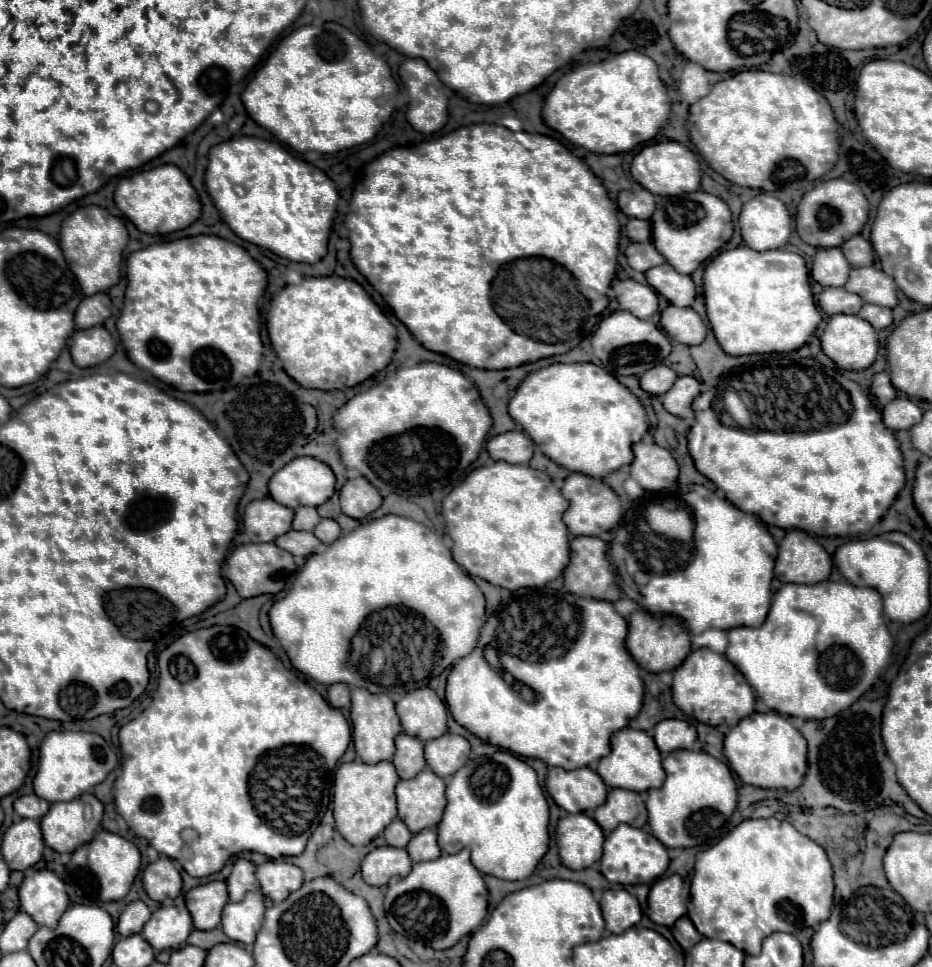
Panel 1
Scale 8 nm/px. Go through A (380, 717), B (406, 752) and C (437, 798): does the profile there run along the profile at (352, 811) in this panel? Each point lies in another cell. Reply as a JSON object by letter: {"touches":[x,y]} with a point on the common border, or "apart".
{"A":{"touches":[373,763]},"B":{"touches":[396,770]},"C":{"touches":[396,798]}}

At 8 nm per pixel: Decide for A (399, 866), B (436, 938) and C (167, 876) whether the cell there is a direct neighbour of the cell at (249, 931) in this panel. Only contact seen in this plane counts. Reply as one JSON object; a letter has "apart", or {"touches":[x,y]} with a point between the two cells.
{"A":"apart","B":"apart","C":"apart"}

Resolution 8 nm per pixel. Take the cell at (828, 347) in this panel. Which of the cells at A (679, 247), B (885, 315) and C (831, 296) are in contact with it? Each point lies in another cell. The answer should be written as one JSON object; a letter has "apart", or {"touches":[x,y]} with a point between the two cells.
{"A":"apart","B":{"touches":[869,323]},"C":{"touches":[843,313]}}

